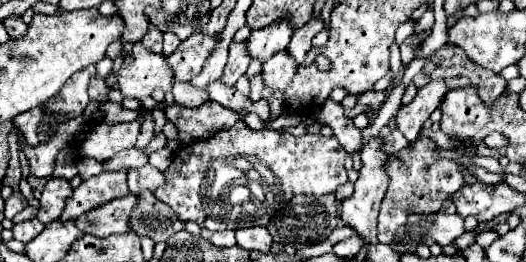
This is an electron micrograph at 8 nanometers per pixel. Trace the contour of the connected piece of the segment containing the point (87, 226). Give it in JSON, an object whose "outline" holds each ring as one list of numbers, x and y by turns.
{"outline":[[128,195,124,199,114,199,112,203,106,203,104,207,98,207,96,211,86,213,84,217,78,219,78,227,84,233,92,233,98,237,108,237,114,233,130,233,130,215,132,209,136,207,138,197]]}

